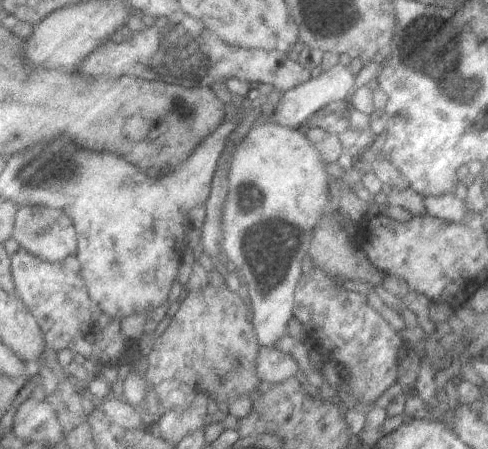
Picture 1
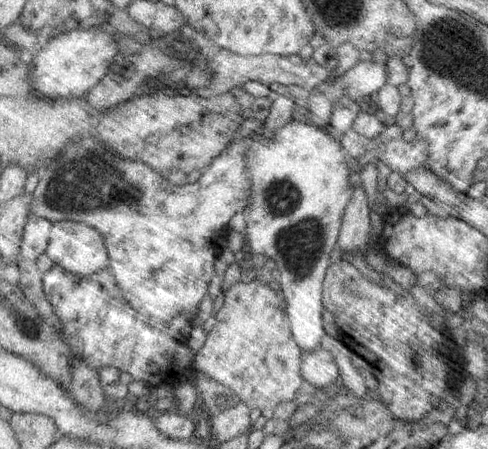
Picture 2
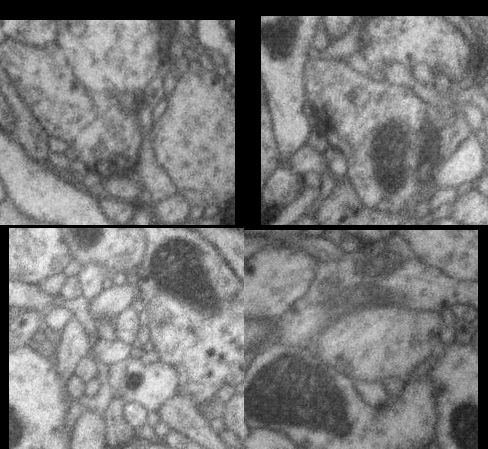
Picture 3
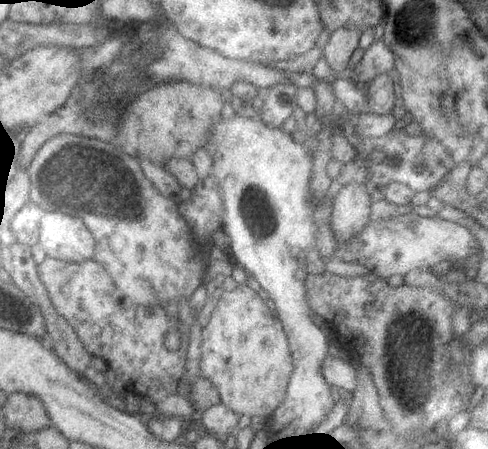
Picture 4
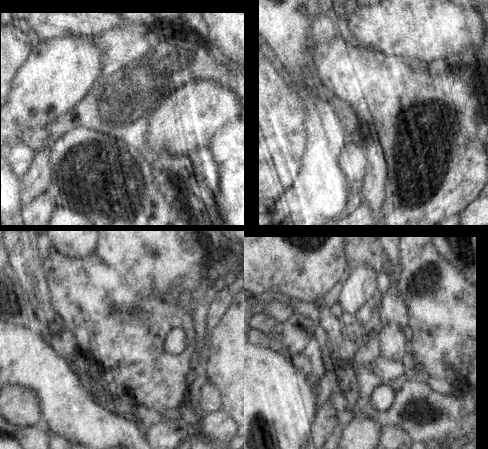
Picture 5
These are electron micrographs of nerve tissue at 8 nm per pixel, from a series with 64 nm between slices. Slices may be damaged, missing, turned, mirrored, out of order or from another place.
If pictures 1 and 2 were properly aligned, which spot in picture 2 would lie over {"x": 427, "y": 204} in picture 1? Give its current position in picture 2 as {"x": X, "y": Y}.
{"x": 447, "y": 200}

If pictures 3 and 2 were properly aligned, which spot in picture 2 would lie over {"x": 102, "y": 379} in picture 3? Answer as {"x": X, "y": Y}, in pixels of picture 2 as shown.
{"x": 368, "y": 151}

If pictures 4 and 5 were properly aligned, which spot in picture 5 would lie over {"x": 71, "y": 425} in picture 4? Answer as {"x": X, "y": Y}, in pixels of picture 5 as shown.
{"x": 63, "y": 423}

